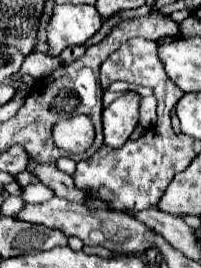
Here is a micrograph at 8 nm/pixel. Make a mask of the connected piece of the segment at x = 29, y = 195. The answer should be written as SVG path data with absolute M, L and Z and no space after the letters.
M35 183L35 185L23 187L23 195L21 195L21 199L25 203L45 203L45 201L49 201L53 197L55 197L53 189L45 187L43 183Z

